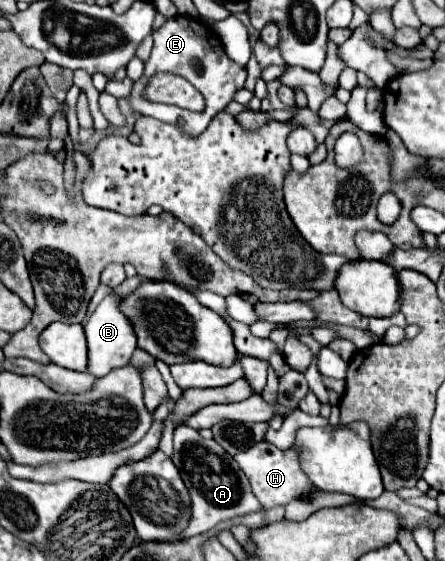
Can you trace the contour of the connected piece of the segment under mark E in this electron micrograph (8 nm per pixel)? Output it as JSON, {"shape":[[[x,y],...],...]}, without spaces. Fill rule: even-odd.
{"shape":[[[174,16],[170,18],[160,30],[156,30],[154,34],[154,48],[150,54],[150,60],[145,62],[144,73],[138,82],[134,82],[132,94],[130,94],[130,102],[132,108],[144,116],[154,116],[162,122],[170,122],[174,124],[180,116],[186,120],[186,132],[188,134],[200,134],[208,122],[222,112],[236,96],[238,90],[244,88],[244,80],[246,80],[246,68],[232,62],[224,48],[220,38],[214,34],[214,30],[206,28],[204,22],[200,22],[198,18],[186,18],[186,16]],[[158,72],[166,72],[166,74],[174,74],[186,78],[196,90],[200,90],[200,94],[206,100],[206,108],[202,112],[192,112],[192,110],[182,110],[178,106],[168,106],[168,104],[158,104],[158,102],[148,102],[143,96],[146,85],[149,80]]]}

